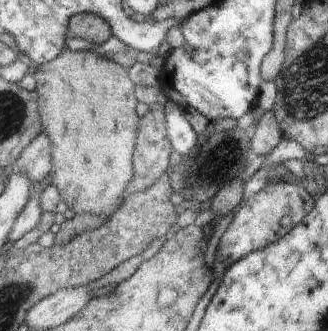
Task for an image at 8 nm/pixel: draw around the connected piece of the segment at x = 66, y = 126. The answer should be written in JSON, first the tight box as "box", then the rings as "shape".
{"box":[33,49,142,220],"shape":[[[65,49],[63,55],[58,59],[39,65],[33,76],[37,82],[36,90],[40,94],[40,115],[44,123],[44,134],[53,139],[51,181],[59,189],[61,198],[68,203],[69,208],[76,214],[96,214],[105,216],[108,220],[111,219],[124,205],[124,202],[129,197],[128,190],[132,186],[132,182],[136,179],[135,155],[138,139],[140,138],[140,120],[142,118],[137,113],[137,103],[139,101],[137,101],[137,95],[135,95],[136,83],[131,77],[129,69],[123,67],[123,65],[118,65],[115,61],[101,57],[92,51],[71,51]]]}

